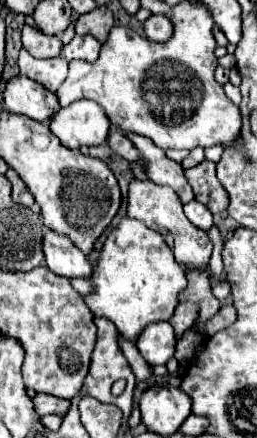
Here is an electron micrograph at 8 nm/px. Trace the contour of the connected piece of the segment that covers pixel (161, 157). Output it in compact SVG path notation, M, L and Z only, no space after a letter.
M126 134L126 136L142 152L142 162L146 164L146 174L152 182L162 184L162 186L170 186L180 196L180 200L184 204L194 198L192 188L190 188L186 176L184 176L184 170L178 162L166 158L164 150L156 148L148 138L138 136L138 134Z

